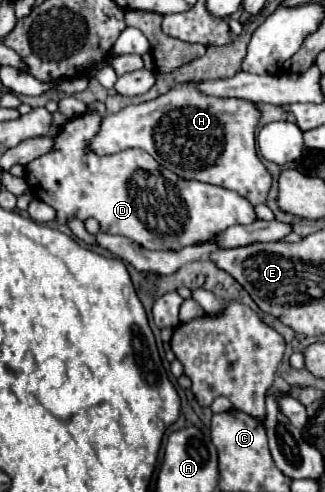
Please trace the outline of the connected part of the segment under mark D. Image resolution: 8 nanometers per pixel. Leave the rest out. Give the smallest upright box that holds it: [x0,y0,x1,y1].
[25,111,257,249]

